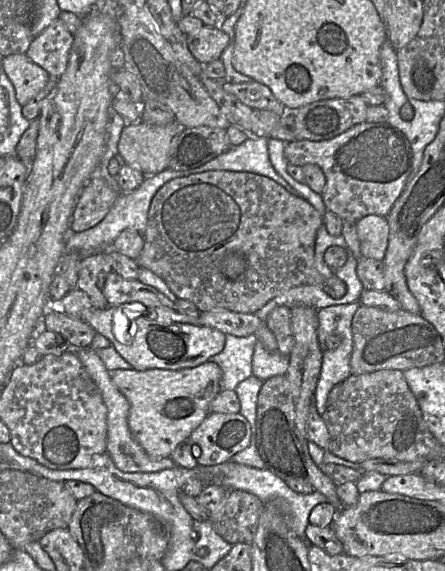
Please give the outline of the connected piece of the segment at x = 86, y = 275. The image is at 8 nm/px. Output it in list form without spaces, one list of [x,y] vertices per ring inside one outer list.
[[[106,251],[90,254],[81,259],[77,288],[89,296],[93,308],[109,307],[103,294],[103,287],[107,276],[112,271],[111,259]]]

